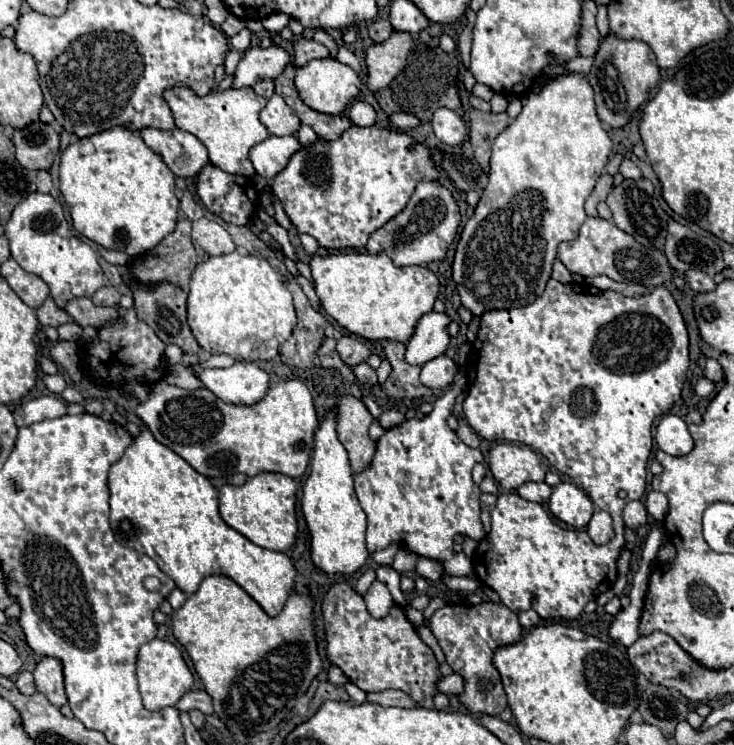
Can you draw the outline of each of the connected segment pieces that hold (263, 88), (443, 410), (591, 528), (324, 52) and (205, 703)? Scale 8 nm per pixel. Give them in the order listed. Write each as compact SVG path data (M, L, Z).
M260 80L258 84L254 84L254 92L268 100L274 94L274 82L272 80Z
M460 368L454 376L454 382L444 396L434 402L434 410L424 418L412 418L386 430L386 434L378 440L378 452L370 468L360 474L354 474L354 486L362 510L368 516L366 530L366 548L368 552L376 552L386 548L390 542L398 540L418 556L434 558L444 564L446 574L450 576L474 576L474 566L464 552L454 552L454 536L466 534L470 538L484 538L486 532L480 522L480 490L472 480L472 468L476 462L482 462L482 452L478 448L466 446L454 430L450 430L446 418L452 414L456 396L466 388L466 370Z
M596 510L586 532L590 534L590 538L596 542L596 544L606 544L608 540L614 538L614 530L612 530L612 518L608 512L604 510Z
M300 40L294 48L294 64L300 68L314 58L328 58L328 48L314 40Z
M190 690L190 692L186 692L186 694L178 700L176 708L178 708L178 710L184 710L184 712L188 712L188 710L192 710L192 708L198 708L198 710L202 710L204 714L214 714L212 698L210 698L210 694L208 694L206 690Z

